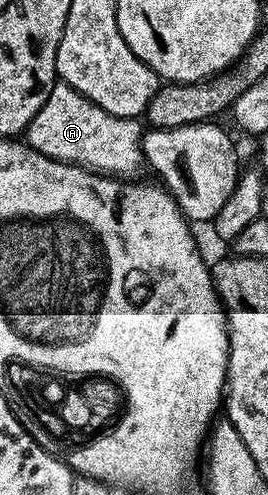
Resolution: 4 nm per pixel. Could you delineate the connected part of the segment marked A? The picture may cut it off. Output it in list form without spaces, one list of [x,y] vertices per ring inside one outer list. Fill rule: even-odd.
[[[55,81],[48,100],[32,116],[24,131],[24,141],[36,152],[57,162],[82,166],[86,170],[119,180],[134,180],[144,170],[142,136],[144,126],[137,118],[117,118],[104,112],[66,82]]]

